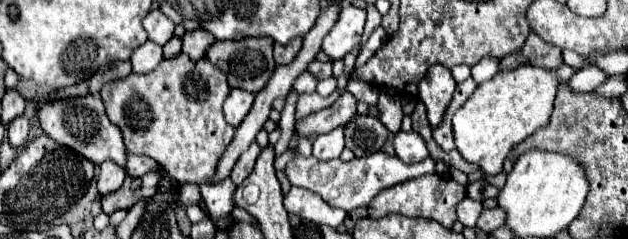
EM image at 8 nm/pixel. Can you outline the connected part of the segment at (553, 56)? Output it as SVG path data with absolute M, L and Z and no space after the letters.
M530 33L526 43L522 45L522 51L516 51L514 55L506 55L506 59L500 61L500 69L518 67L524 63L534 63L534 65L556 69L562 65L562 51L558 47L546 43L540 35Z

